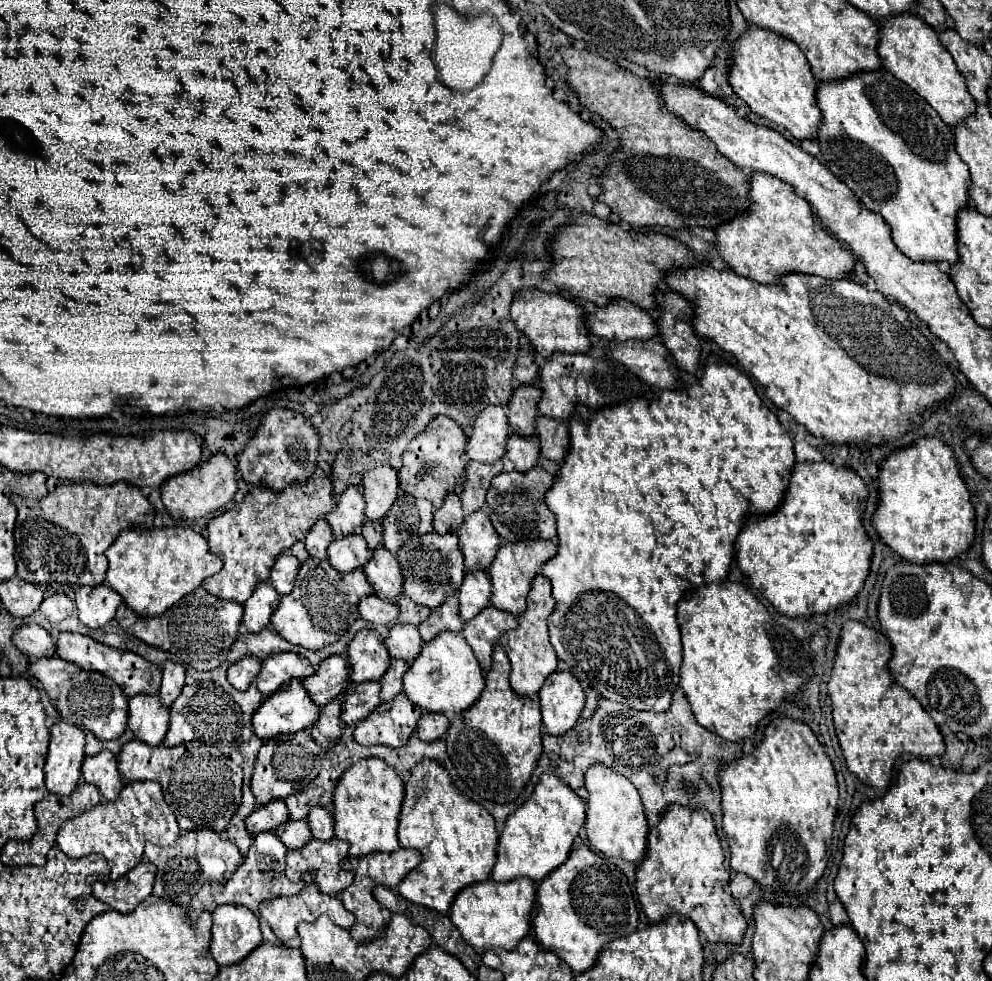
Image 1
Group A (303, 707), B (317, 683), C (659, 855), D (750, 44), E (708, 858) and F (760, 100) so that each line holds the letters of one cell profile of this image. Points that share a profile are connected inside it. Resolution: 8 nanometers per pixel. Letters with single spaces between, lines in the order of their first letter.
A
B
C E
D F

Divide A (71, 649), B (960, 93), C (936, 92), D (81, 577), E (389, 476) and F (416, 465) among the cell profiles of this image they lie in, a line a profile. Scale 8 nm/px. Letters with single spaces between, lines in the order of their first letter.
A
B C
D
E
F

